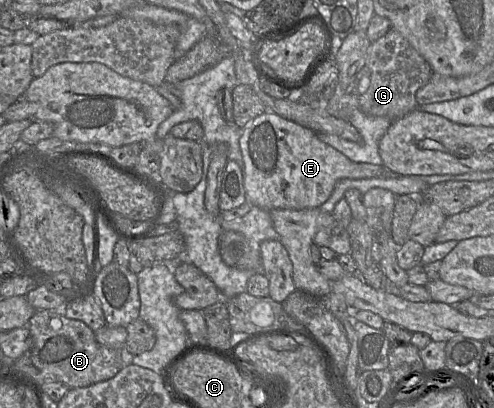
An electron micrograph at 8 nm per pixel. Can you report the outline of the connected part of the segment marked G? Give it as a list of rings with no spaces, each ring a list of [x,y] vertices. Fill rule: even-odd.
[[[391,28],[368,47],[365,65],[351,84],[351,94],[356,97],[358,107],[363,113],[370,116],[386,117],[394,121],[418,108],[416,92],[430,81],[432,73],[426,60],[399,32]]]

